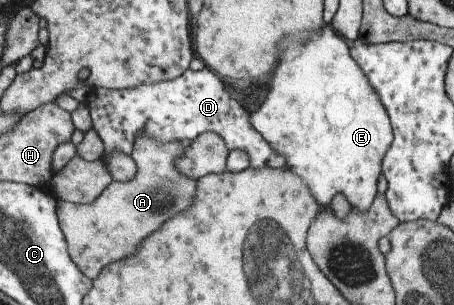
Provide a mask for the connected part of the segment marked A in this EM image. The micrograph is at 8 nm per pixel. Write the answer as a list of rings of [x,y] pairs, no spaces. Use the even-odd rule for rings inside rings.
[[[138,133],[131,154],[136,165],[136,177],[131,181],[116,182],[88,205],[57,201],[57,219],[66,239],[72,261],[83,275],[94,280],[102,269],[126,257],[132,257],[164,223],[178,213],[184,213],[196,195],[198,181],[182,175],[176,161],[184,157],[190,141],[156,141],[146,133]]]

